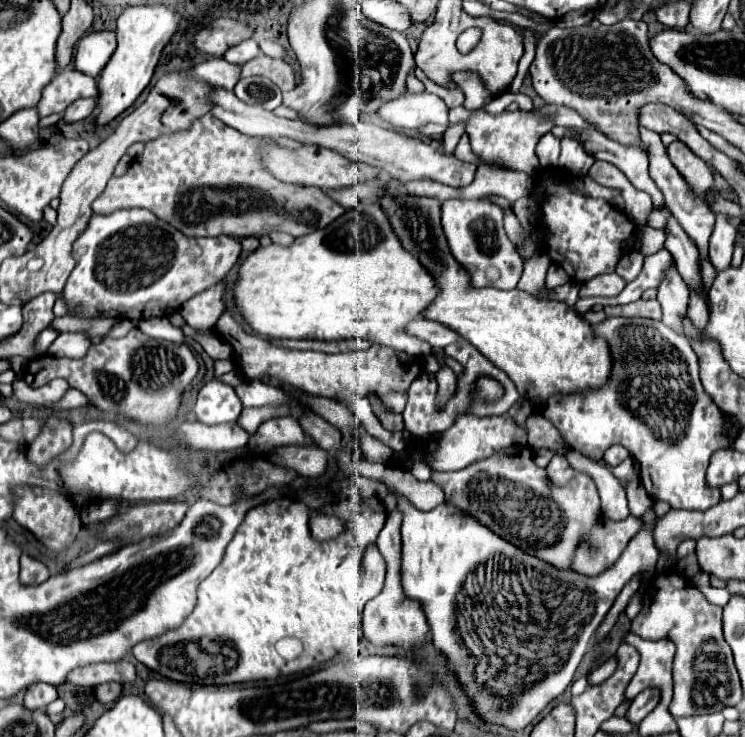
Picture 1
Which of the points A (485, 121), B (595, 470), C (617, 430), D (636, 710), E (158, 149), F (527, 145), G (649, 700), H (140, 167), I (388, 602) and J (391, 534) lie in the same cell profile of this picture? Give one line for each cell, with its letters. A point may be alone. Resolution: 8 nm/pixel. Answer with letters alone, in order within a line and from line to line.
A F
B
C
D G
E H
I J

